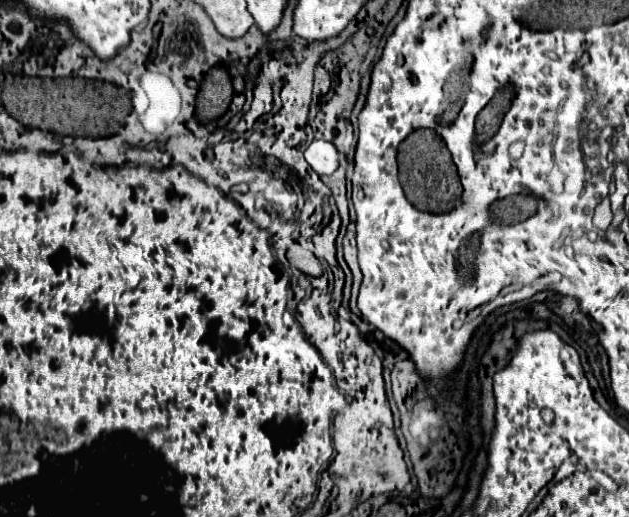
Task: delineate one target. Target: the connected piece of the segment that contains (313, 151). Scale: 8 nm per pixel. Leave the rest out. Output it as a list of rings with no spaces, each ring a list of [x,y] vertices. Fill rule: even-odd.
[[[312,140],[304,152],[304,158],[318,176],[330,176],[338,168],[338,150],[326,140]]]

